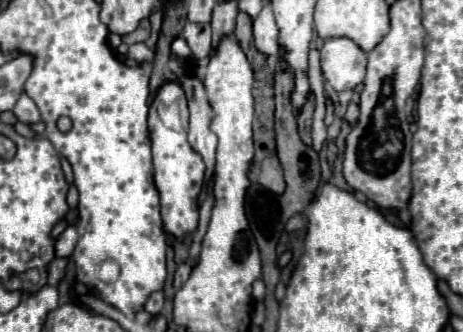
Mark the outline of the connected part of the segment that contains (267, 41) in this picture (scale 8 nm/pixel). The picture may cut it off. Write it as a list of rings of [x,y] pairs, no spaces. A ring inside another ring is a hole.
[[[264,6],[262,12],[258,14],[258,18],[254,20],[254,44],[260,52],[268,54],[268,56],[276,56],[278,54],[278,26],[274,20],[274,14],[270,10],[270,6]]]

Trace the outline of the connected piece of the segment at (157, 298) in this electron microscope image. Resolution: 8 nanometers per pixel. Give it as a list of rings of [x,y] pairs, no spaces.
[[[154,292],[154,294],[150,294],[150,298],[146,300],[144,310],[150,312],[150,314],[158,314],[158,312],[162,310],[162,306],[164,306],[164,294],[162,294],[162,292]]]

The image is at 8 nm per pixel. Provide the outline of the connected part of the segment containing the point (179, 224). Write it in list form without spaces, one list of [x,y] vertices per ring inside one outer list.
[[[164,86],[160,88],[158,98],[152,102],[150,114],[148,114],[152,156],[154,156],[154,180],[156,180],[156,188],[160,194],[160,214],[162,214],[164,232],[172,234],[176,240],[184,240],[186,234],[190,234],[198,228],[198,210],[200,210],[198,196],[204,186],[206,166],[202,162],[202,156],[190,148],[186,130],[176,132],[176,130],[166,128],[160,122],[160,118],[156,114],[156,104],[162,98],[162,90],[164,90]]]

